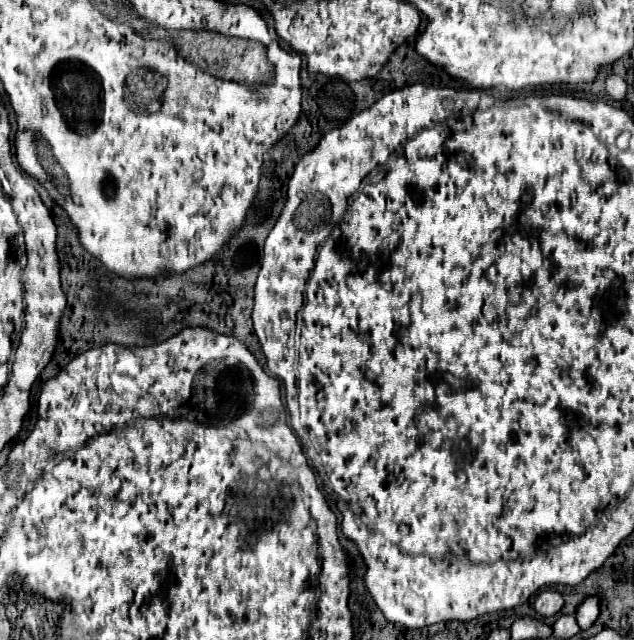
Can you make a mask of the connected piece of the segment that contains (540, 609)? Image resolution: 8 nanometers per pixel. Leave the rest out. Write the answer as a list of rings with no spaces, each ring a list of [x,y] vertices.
[[[544,589],[542,593],[538,593],[538,597],[536,597],[536,601],[534,601],[534,609],[536,609],[536,613],[542,615],[542,617],[552,617],[552,615],[556,615],[556,613],[562,609],[562,605],[564,605],[564,599],[562,599],[562,595],[560,595],[558,591],[554,591],[554,589]]]

